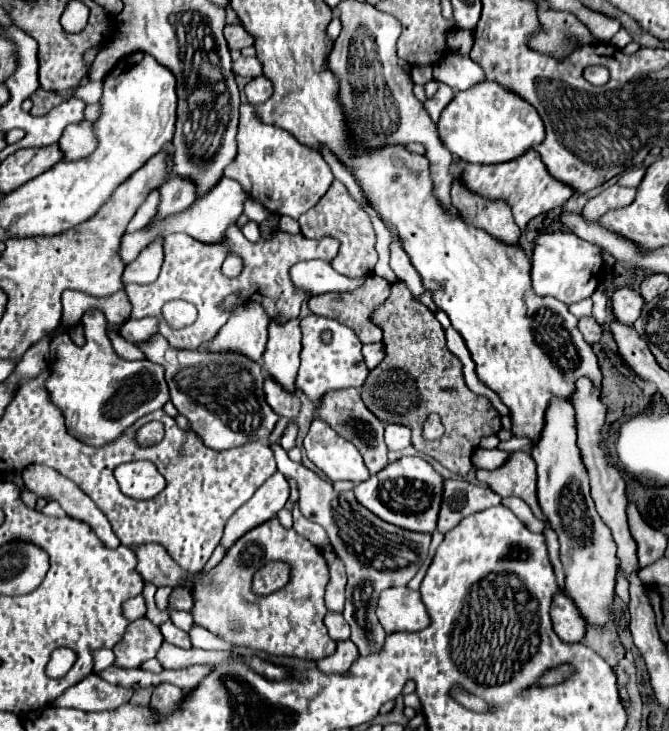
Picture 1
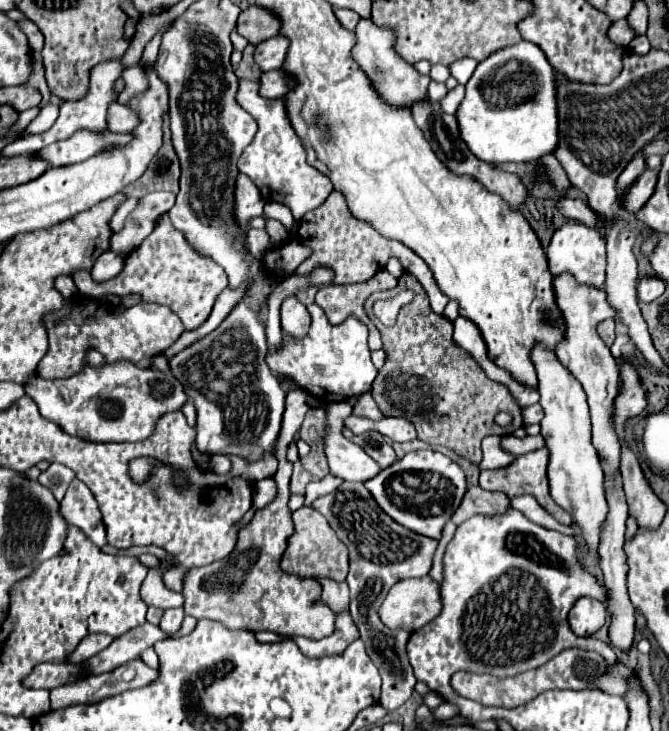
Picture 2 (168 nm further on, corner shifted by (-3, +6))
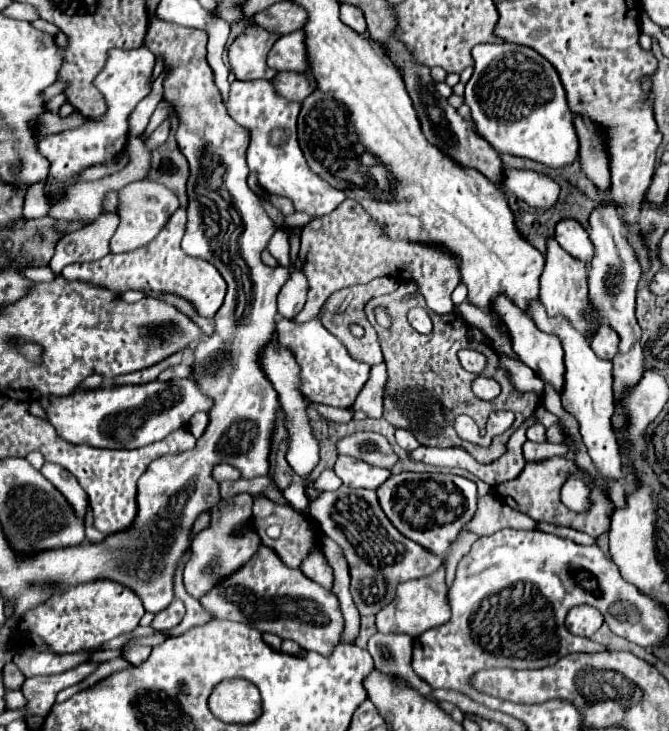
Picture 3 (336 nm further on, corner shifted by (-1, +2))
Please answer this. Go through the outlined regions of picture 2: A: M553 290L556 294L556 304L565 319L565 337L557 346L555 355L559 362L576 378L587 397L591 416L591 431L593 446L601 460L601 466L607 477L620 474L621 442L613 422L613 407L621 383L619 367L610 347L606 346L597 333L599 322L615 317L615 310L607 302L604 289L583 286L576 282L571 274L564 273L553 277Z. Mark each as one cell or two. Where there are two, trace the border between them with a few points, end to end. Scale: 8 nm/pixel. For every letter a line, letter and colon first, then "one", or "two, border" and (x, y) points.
A: one

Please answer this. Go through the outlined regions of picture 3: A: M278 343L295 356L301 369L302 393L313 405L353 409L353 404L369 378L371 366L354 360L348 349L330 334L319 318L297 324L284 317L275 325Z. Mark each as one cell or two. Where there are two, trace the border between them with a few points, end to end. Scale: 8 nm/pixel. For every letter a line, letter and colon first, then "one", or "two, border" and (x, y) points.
A: one

